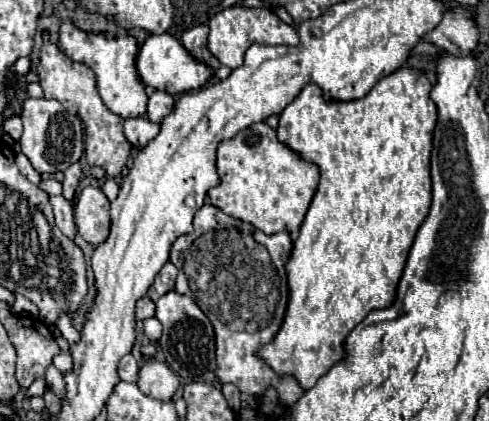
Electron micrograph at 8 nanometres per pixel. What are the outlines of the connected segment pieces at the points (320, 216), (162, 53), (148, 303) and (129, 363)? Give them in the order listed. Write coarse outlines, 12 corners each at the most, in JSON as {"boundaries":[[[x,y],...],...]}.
{"boundaries":[[[400,68],[304,90],[278,138],[320,168],[258,350],[312,388],[386,308],[432,202],[438,110]],[[148,36],[136,66],[146,86],[168,94],[202,88],[214,68],[176,36]],[[148,296],[136,302],[136,318],[154,316],[154,302]],[[126,354],[118,364],[118,376],[124,382],[138,380],[138,362]]]}

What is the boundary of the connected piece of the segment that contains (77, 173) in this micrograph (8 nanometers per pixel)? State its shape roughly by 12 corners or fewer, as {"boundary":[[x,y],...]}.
{"boundary":[[80,164],[64,170],[64,196],[74,198],[82,170]]}

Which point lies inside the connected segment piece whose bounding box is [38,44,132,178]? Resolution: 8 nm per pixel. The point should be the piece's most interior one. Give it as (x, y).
(74, 85)

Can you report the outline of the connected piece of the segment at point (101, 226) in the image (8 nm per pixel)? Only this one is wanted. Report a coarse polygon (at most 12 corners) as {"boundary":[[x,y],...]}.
{"boundary":[[82,188],[74,220],[80,236],[102,244],[110,234],[110,202]]}

